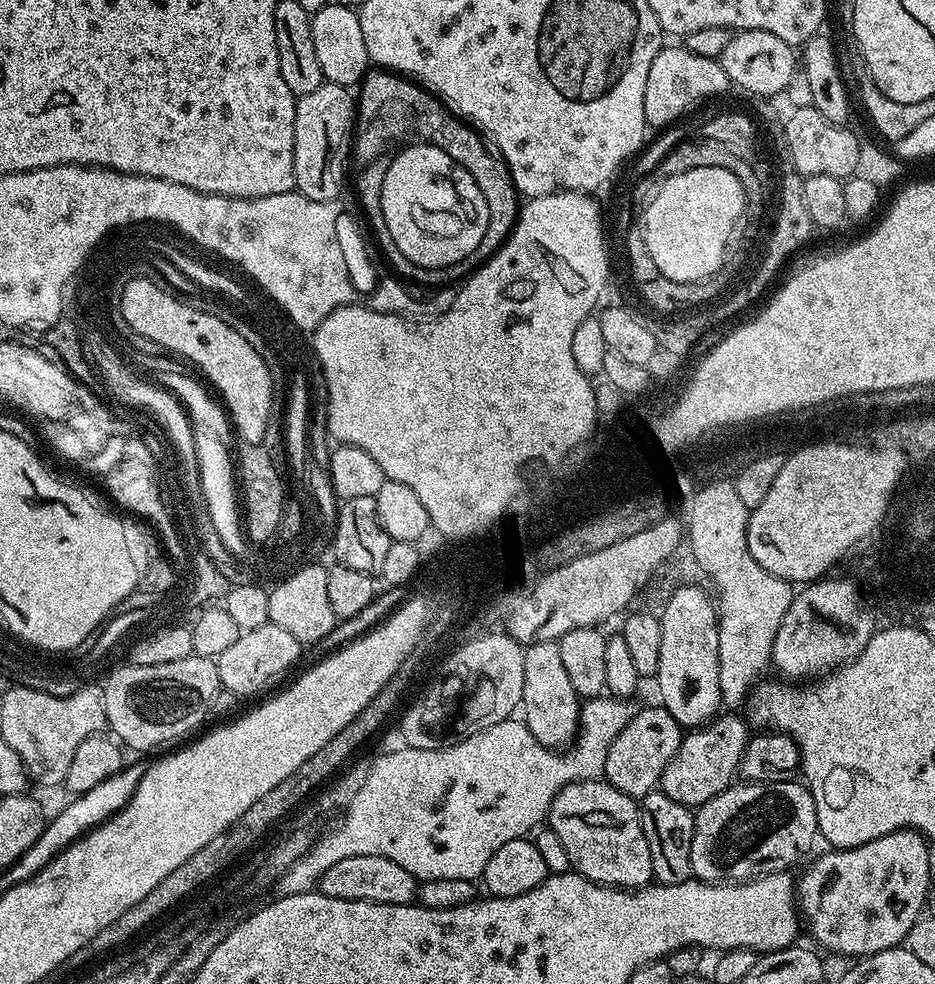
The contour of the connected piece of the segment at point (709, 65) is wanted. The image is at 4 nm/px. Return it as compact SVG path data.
M683 46L661 47L646 78L648 128L654 130L654 128L664 128L667 124L674 123L683 112L690 111L699 100L720 96L727 88L730 88L730 81L719 59L702 58L702 54L694 54Z

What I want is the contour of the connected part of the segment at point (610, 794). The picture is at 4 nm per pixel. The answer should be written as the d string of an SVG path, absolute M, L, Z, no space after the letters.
M603 778L575 780L554 798L547 827L566 846L572 868L595 884L635 890L653 883L650 846L640 821L640 805Z

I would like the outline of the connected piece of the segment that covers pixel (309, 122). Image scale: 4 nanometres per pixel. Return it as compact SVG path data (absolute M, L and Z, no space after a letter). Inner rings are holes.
M322 83L318 86L318 90L310 90L310 94L297 99L294 114L294 174L296 188L306 198L326 202L339 197L339 192L344 188L344 171L348 168L348 156L350 160L350 153L354 148L354 125L357 111L358 104L353 93L340 84Z

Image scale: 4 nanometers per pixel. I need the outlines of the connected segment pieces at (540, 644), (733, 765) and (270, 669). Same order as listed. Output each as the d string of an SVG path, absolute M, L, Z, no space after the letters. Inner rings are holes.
M537 640L524 650L524 699L522 719L530 734L538 738L542 746L564 750L575 741L580 731L580 706L582 698L574 690L566 666L562 662L562 650L555 640Z
M717 715L711 724L689 731L681 739L674 758L666 766L658 785L674 802L682 802L689 806L699 806L710 802L722 790L731 788L740 771L744 751L750 739L750 724L743 715Z
M266 623L258 626L249 632L241 631L238 642L234 642L228 647L221 656L216 657L216 669L218 670L218 678L220 679L221 688L230 690L236 697L244 698L244 696L256 696L259 692L267 693L272 683L279 676L284 676L296 664L302 652L302 645L298 642L298 638L294 638L294 634L290 634L287 630L282 630L282 626L274 626L272 623Z

